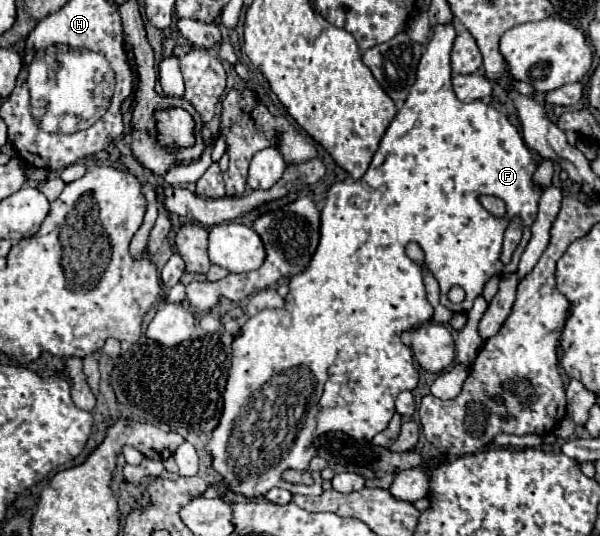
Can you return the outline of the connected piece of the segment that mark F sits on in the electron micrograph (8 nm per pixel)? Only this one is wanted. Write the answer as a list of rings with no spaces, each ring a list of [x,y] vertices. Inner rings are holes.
[[[436,25],[432,29],[430,43],[418,65],[416,83],[412,85],[402,109],[386,129],[366,175],[360,181],[340,181],[330,187],[326,203],[320,211],[320,241],[316,253],[302,273],[290,277],[290,291],[284,307],[264,309],[250,317],[242,325],[242,333],[232,343],[232,367],[224,393],[222,421],[208,435],[206,443],[206,449],[212,455],[212,465],[224,477],[224,483],[230,485],[230,491],[242,493],[244,497],[264,497],[272,487],[282,487],[298,495],[322,493],[320,475],[312,475],[314,483],[306,487],[282,481],[280,473],[284,469],[308,469],[310,431],[316,429],[318,399],[328,379],[326,369],[336,361],[338,349],[364,351],[364,377],[378,381],[382,391],[382,401],[368,401],[368,405],[364,405],[364,417],[360,417],[356,437],[360,433],[362,441],[372,441],[376,433],[386,429],[394,415],[396,395],[418,385],[412,349],[400,341],[400,335],[416,329],[420,319],[432,319],[434,311],[426,299],[422,281],[424,267],[440,283],[440,303],[450,305],[450,311],[454,313],[468,313],[474,299],[482,295],[490,277],[500,277],[502,273],[508,275],[518,269],[520,255],[530,241],[530,227],[536,219],[538,199],[542,195],[542,189],[534,181],[536,163],[532,151],[506,115],[498,113],[480,99],[464,103],[454,95],[450,65],[454,37],[454,25]],[[354,195],[368,199],[368,205],[364,209],[350,205],[348,199]],[[478,195],[500,197],[506,203],[506,215],[494,217],[488,213],[480,205]],[[512,217],[524,219],[524,237],[518,243],[512,261],[502,265],[502,235]],[[410,241],[422,247],[422,263],[414,263],[406,255],[404,249]],[[456,285],[466,291],[466,299],[462,303],[452,303],[448,299],[448,291]]]

